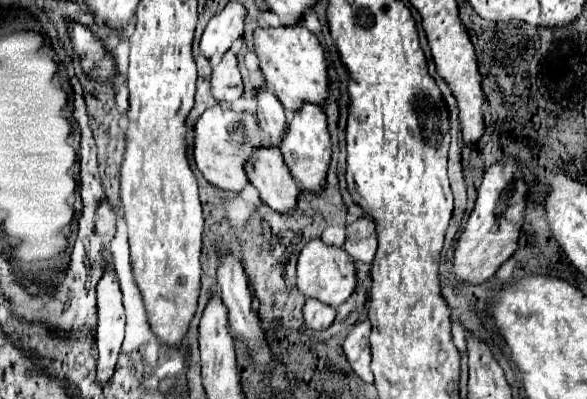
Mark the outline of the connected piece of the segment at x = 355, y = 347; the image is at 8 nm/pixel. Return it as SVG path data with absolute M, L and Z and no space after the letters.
M364 320L352 328L352 332L344 340L344 354L352 364L354 372L364 380L372 382L374 374L370 370L372 354L370 354L370 322Z

